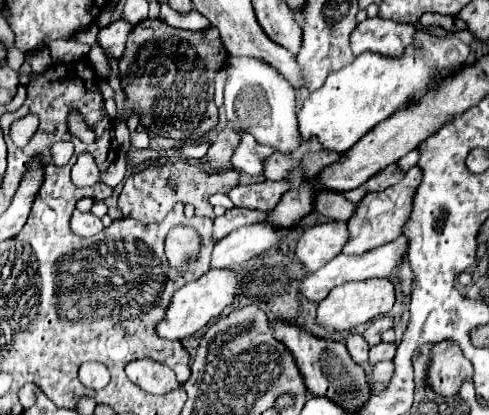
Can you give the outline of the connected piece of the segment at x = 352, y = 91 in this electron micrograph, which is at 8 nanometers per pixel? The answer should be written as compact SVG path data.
M415 30L413 44L409 44L397 58L379 56L377 52L363 52L353 60L353 64L327 76L325 84L305 100L297 114L299 132L303 140L317 136L325 148L347 152L371 128L387 120L399 108L405 108L415 96L421 96L433 82L435 72L463 66L469 54L471 48L463 44L455 32L437 36L425 30Z

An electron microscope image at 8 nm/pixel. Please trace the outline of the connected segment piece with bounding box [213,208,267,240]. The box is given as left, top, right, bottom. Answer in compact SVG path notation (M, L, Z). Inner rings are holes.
M231 208L227 210L223 216L213 220L213 236L215 240L225 238L229 232L247 226L247 224L255 224L255 222L265 222L267 220L267 212L259 212L259 210L247 210L247 208Z

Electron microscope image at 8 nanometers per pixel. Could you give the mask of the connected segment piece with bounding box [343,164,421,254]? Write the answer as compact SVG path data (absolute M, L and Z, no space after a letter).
M415 164L405 174L405 178L397 182L393 188L367 194L357 204L357 212L353 212L353 220L349 220L349 242L345 244L343 254L363 254L401 236L405 220L409 220L409 212L413 208L413 192L417 192L419 184L421 184L421 168L419 164Z

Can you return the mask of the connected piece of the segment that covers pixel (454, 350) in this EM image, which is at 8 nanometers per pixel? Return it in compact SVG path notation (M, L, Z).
M439 342L431 348L425 382L435 394L457 396L465 380L473 378L473 364L455 342Z

